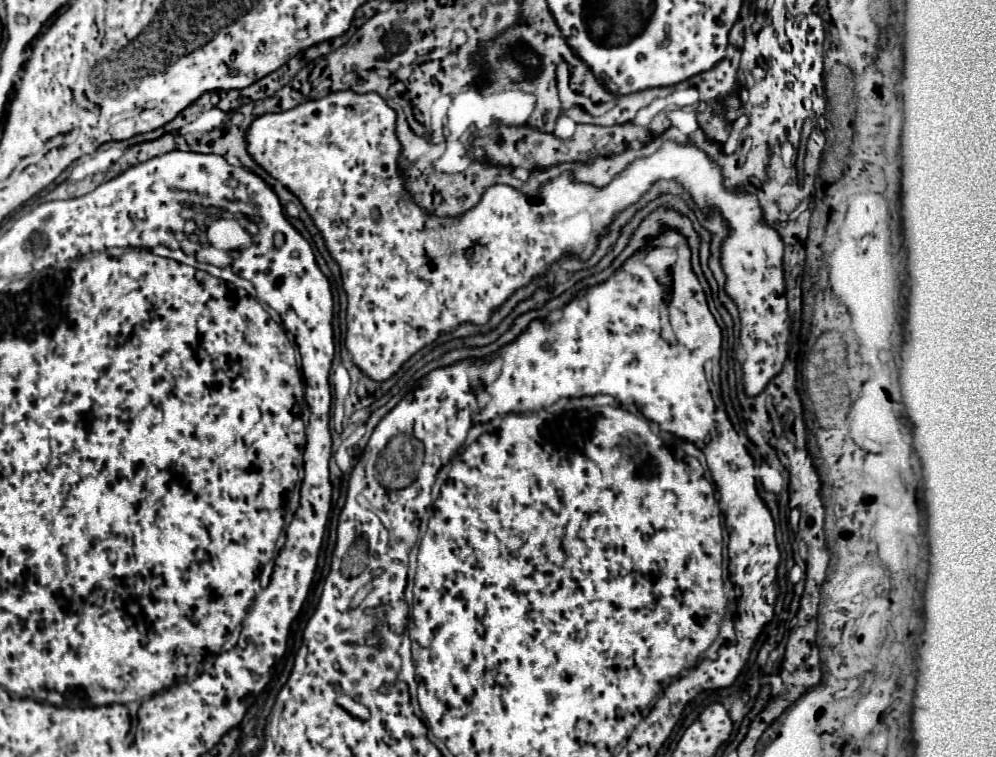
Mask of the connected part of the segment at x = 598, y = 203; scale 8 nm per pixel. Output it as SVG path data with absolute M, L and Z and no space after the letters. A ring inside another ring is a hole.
M339 90L319 100L307 100L287 112L257 116L245 132L249 156L301 200L307 214L319 228L329 254L339 264L343 290L347 294L345 346L353 364L365 376L371 376L371 380L389 380L415 352L427 344L433 344L439 334L451 332L463 322L477 326L487 324L491 314L497 312L515 294L515 290L531 284L535 276L545 276L549 268L565 254L571 254L579 260L589 260L597 248L597 240L607 236L615 216L621 214L627 206L639 202L639 198L647 194L655 180L679 182L703 212L719 212L731 228L721 244L721 268L727 278L725 292L737 304L741 318L739 340L747 354L743 362L745 394L755 398L765 390L769 380L781 372L787 360L787 342L791 334L791 318L787 312L781 268L783 240L779 238L777 230L765 222L757 196L741 188L725 188L721 166L693 142L679 144L665 140L655 154L635 160L603 188L577 182L573 180L571 172L563 172L555 180L545 182L540 188L540 194L543 195L535 197L534 201L507 184L493 184L483 192L475 208L467 210L458 218L450 218L459 221L457 224L443 224L437 230L427 230L440 226L440 219L434 215L427 219L427 214L417 204L413 204L411 194L405 190L405 180L399 172L399 156L403 146L395 134L395 122L397 112L377 92L357 94L351 90ZM373 208L381 212L379 220L373 220ZM579 222L587 222L587 250L591 252L579 252ZM427 254L433 256L433 262L425 260ZM435 300L439 300L439 310L433 308Z

